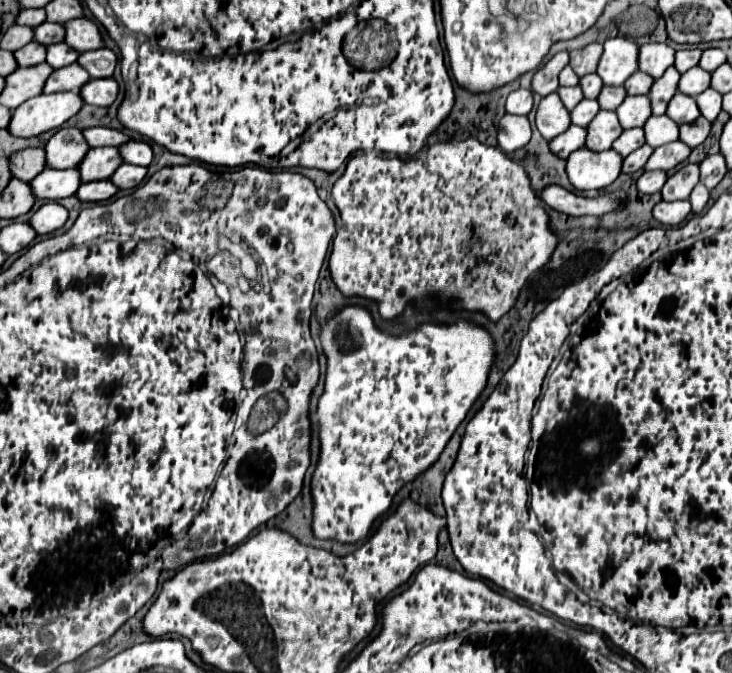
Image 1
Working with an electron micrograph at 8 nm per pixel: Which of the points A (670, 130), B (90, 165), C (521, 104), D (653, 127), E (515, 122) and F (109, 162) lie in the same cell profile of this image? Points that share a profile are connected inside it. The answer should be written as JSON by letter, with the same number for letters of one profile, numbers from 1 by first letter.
{"A":1,"B":2,"C":3,"D":1,"E":4,"F":2}

